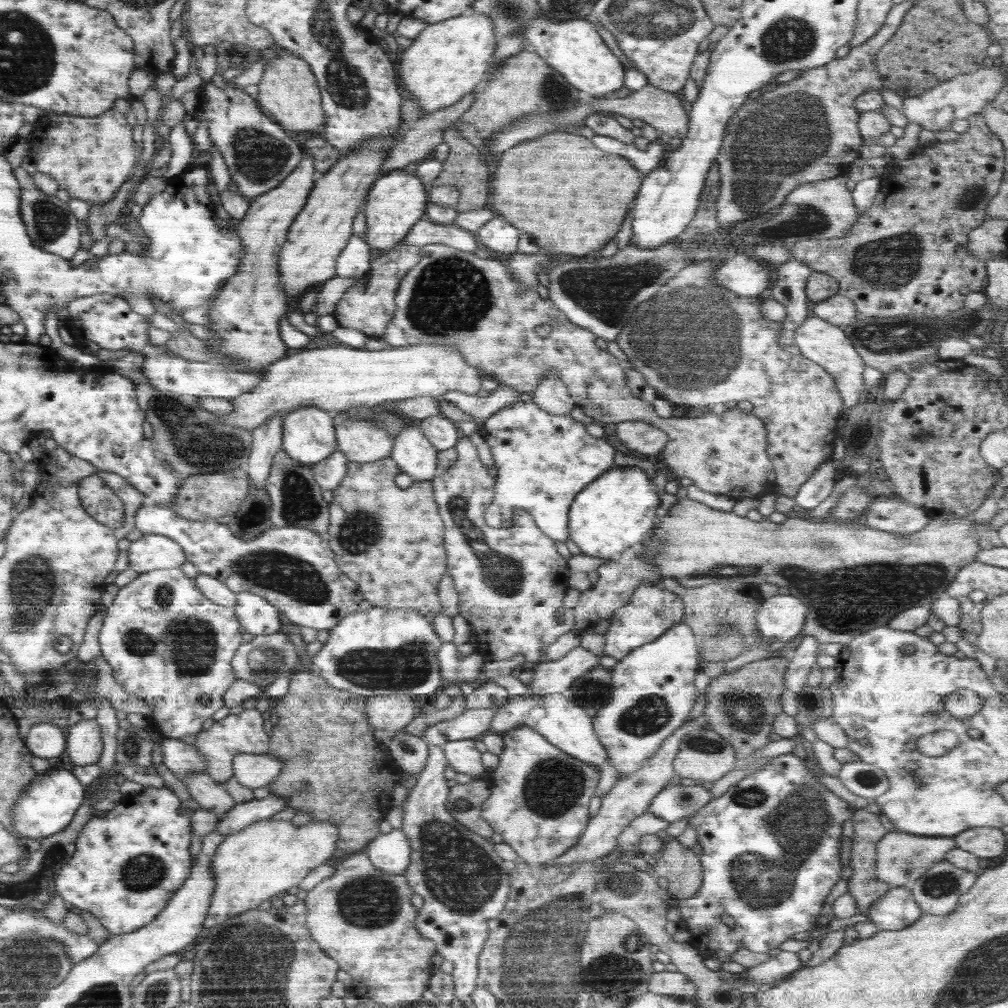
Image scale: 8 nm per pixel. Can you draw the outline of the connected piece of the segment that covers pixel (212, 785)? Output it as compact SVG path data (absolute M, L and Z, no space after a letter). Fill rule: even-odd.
M193 772L181 781L186 785L191 798L200 805L199 808L205 808L216 815L228 812L236 803L223 785L206 773Z

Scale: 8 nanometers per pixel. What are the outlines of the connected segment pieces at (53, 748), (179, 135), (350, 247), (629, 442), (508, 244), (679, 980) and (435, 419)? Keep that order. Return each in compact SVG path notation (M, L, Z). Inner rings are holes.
M36 724L27 734L27 746L36 757L54 758L65 750L66 730L54 724Z
M184 122L175 125L168 136L171 146L171 158L168 164L168 171L164 175L166 180L179 176L189 167L189 161L194 156L194 142L190 134L186 133Z
M353 235L338 255L335 276L360 280L370 269L371 248L362 238Z
M642 421L619 422L615 432L624 446L643 455L659 456L669 439L663 430Z
M495 216L492 220L489 220L475 232L475 235L480 246L494 250L496 256L505 259L518 252L516 244L518 244L520 230L514 228L512 224L502 222L500 216Z
M655 972L648 981L648 991L674 997L692 999L697 988L689 978L681 972Z
M442 414L418 420L418 427L439 451L454 447L461 436L457 423Z

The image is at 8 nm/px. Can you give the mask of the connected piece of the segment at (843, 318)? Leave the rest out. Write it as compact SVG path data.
M838 293L822 302L815 303L814 308L811 309L814 316L839 327L850 325L859 317L854 303Z

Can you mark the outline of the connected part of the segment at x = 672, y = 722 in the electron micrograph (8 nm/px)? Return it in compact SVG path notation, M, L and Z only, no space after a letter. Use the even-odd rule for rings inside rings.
M684 622L676 624L652 643L632 650L610 669L613 695L599 708L592 724L606 749L607 762L619 775L640 770L662 742L687 722L700 694L694 686L694 676L700 669L694 634Z

